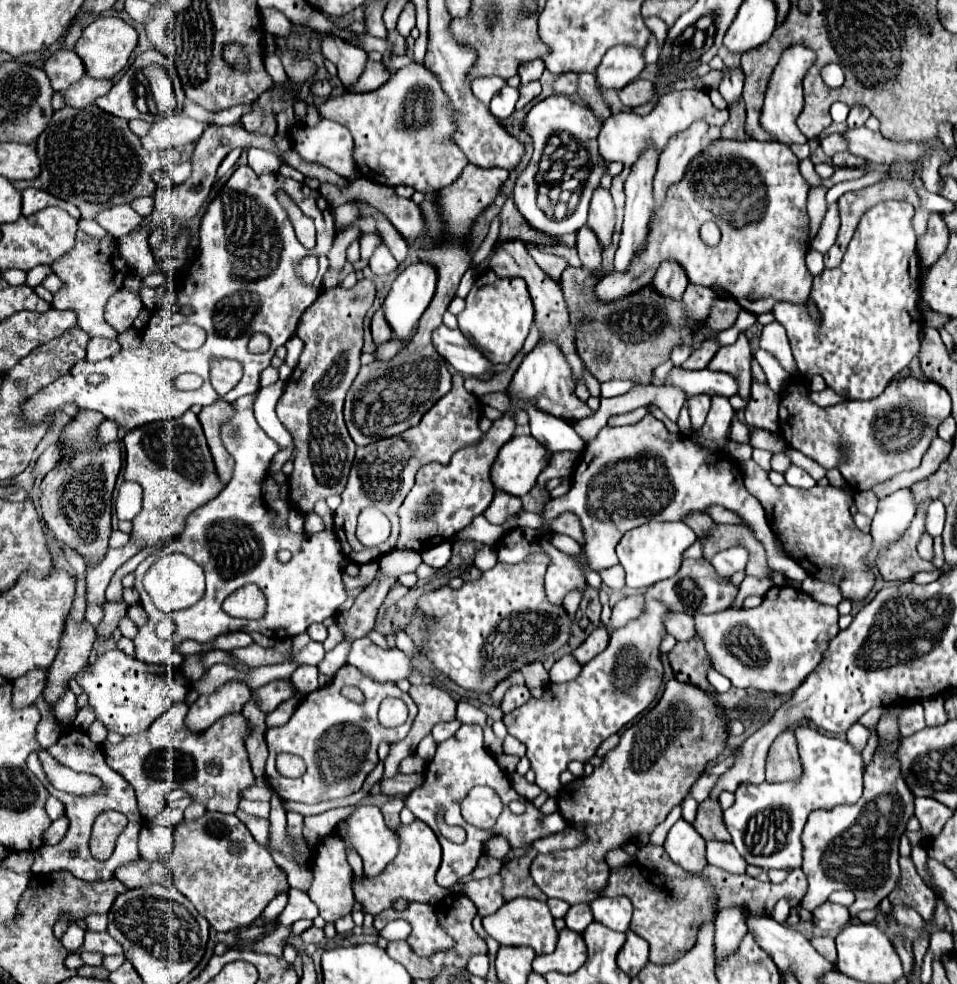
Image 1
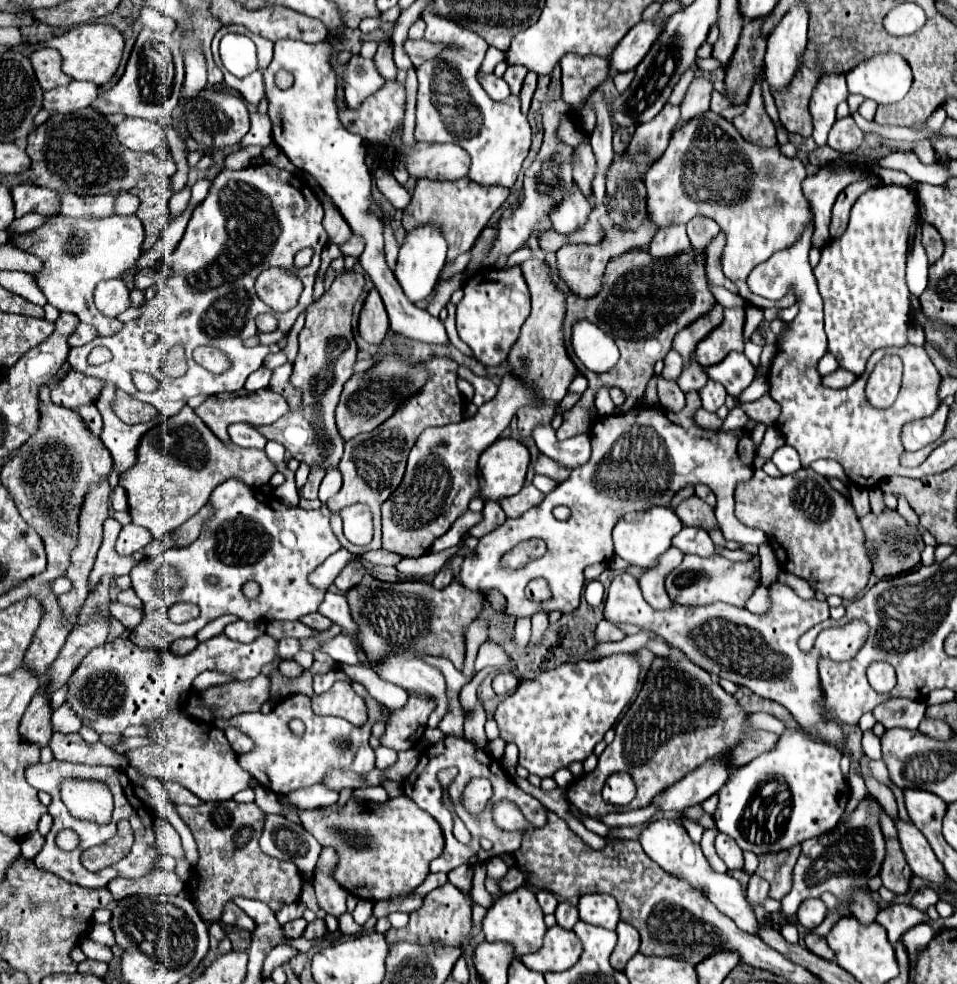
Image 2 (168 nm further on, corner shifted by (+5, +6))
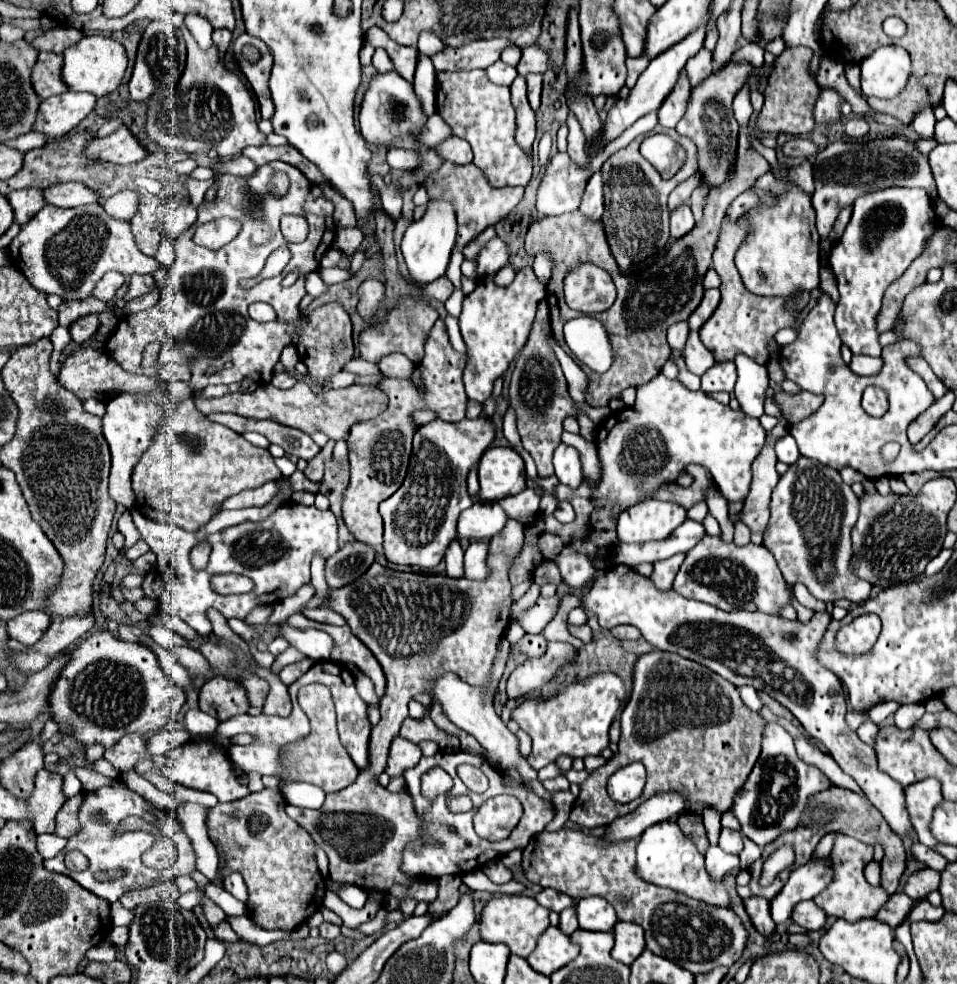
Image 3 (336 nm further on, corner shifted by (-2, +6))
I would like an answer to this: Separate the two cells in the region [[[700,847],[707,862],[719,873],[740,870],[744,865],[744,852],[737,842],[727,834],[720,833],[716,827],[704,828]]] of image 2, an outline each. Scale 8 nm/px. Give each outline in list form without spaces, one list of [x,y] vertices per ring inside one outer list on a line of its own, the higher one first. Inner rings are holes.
[[[716,827],[704,828],[700,847],[711,867],[716,870],[716,872],[725,873],[728,871],[727,866],[725,866],[725,863],[719,858],[714,847],[714,841],[717,834],[719,834],[719,830],[717,830]]]
[[[719,832],[715,838],[714,847],[719,858],[727,866],[727,870],[740,870],[743,868],[744,852],[732,837]]]

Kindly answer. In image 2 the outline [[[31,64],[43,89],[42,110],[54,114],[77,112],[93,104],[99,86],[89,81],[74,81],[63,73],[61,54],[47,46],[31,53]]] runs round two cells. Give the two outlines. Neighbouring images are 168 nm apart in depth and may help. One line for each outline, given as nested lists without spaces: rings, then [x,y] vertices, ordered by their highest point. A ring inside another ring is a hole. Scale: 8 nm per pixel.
[[[47,46],[31,53],[31,64],[43,92],[71,83],[71,77],[63,73],[61,54]]]
[[[74,81],[44,92],[42,110],[54,114],[77,112],[93,104],[99,95],[99,86],[89,81]]]

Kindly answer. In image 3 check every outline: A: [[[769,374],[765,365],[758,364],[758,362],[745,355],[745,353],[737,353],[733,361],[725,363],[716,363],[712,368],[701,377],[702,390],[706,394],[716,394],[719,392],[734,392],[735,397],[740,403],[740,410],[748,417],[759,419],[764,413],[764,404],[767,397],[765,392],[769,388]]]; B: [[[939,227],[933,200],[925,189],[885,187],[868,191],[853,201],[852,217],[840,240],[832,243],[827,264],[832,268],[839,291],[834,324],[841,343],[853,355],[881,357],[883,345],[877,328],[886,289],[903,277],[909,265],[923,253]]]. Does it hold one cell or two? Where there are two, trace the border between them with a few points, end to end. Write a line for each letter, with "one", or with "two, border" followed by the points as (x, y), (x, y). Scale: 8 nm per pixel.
A: two, border (733, 361), (736, 369), (733, 391)
B: one

